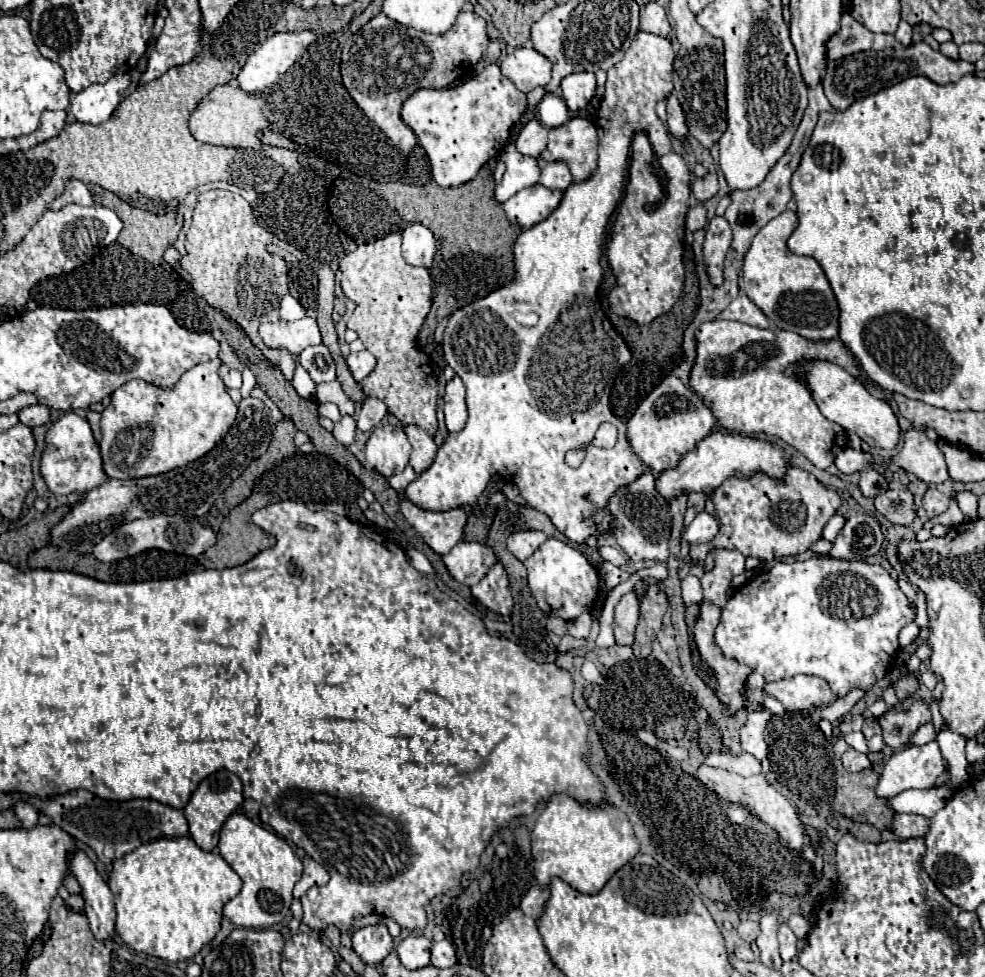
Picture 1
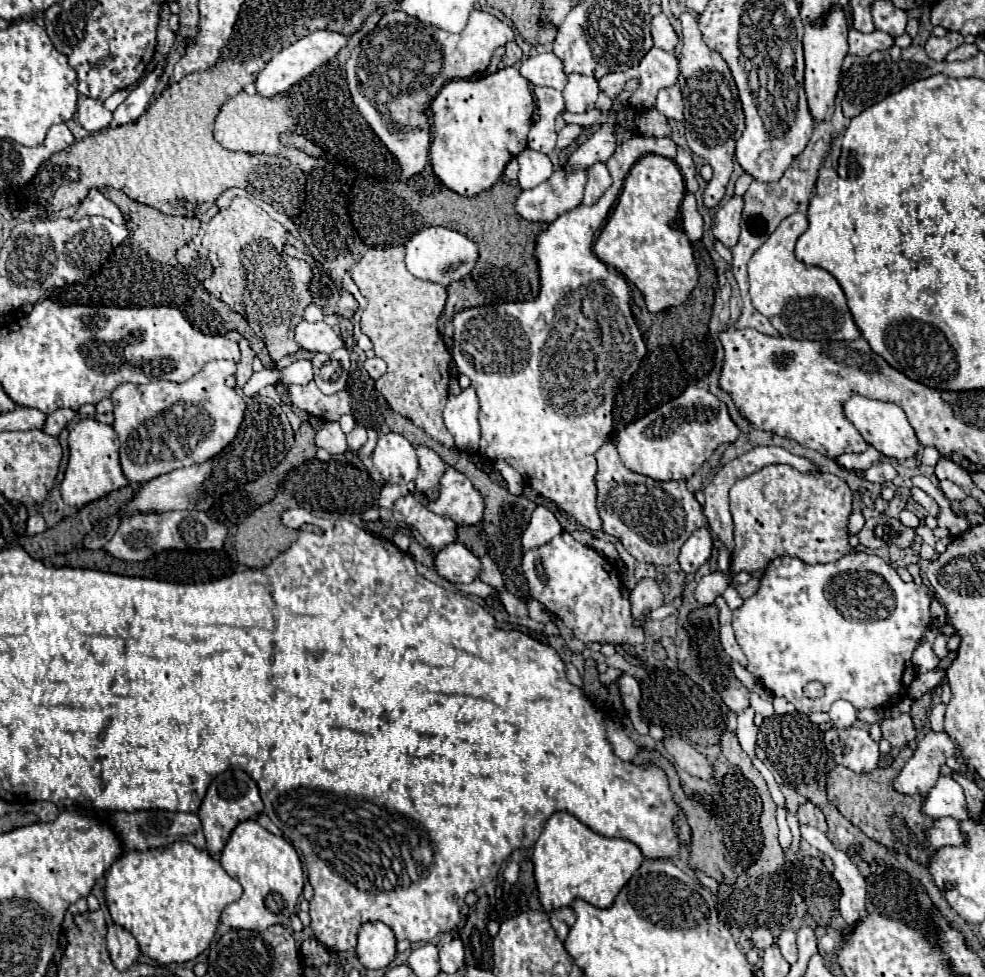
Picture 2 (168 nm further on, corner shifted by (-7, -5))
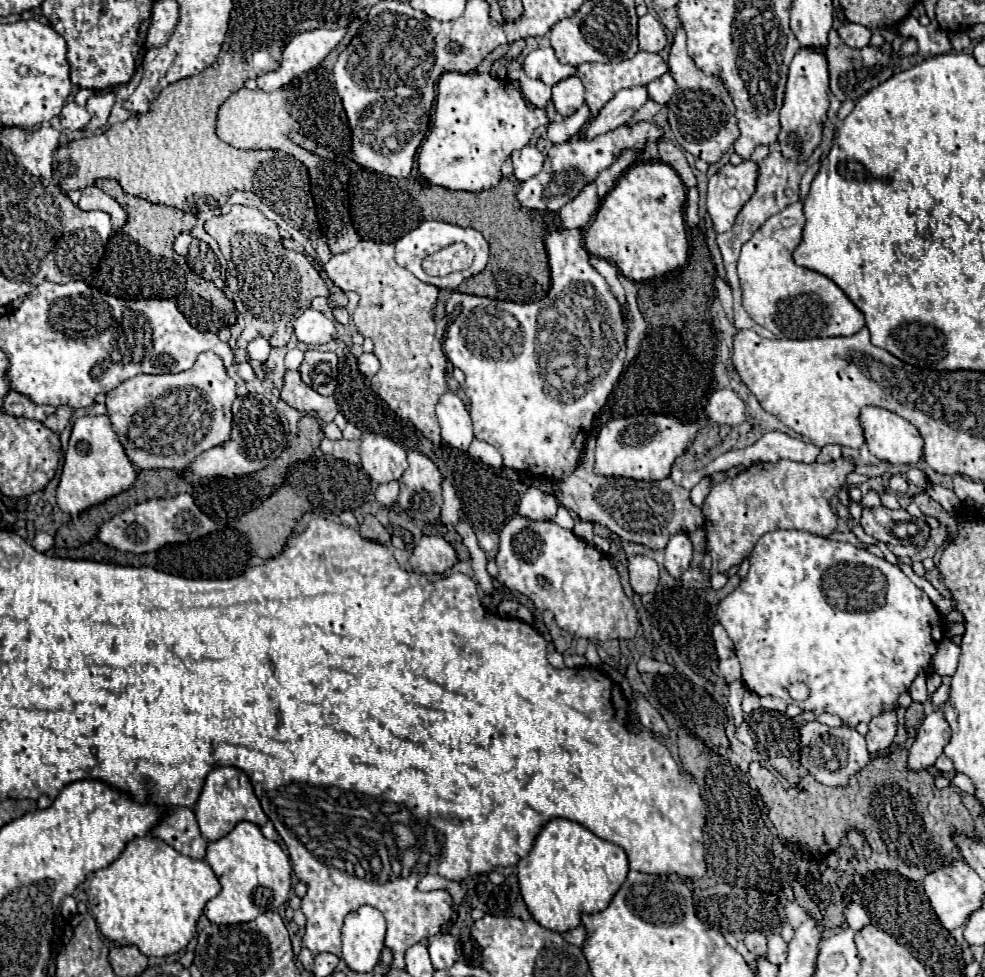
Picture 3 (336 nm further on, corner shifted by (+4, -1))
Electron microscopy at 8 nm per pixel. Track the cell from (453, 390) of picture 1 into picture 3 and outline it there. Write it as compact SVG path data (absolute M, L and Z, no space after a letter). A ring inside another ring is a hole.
M446 392L440 396L436 404L436 416L442 428L442 440L460 452L466 452L474 436L472 436L472 420L464 402L456 394Z

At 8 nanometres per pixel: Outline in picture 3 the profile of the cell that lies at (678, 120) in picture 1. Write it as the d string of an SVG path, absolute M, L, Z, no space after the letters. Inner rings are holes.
M666 72L664 76L652 80L646 88L648 88L648 100L654 100L656 104L666 106L668 100L670 100L670 96L672 96L674 90L676 90L676 82L674 82L674 78Z

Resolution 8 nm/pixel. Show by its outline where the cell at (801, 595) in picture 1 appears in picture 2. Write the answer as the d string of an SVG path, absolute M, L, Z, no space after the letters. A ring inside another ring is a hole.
M849 552L835 562L813 566L795 556L781 556L771 560L765 568L755 596L733 610L733 630L737 644L749 660L747 670L771 690L773 696L793 702L797 712L829 712L831 704L839 698L851 702L857 710L885 710L891 706L893 698L907 694L909 682L915 678L911 656L925 628L931 626L929 604L931 600L921 586L903 582L895 568L875 554ZM811 680L825 686L823 700L803 698L803 686Z

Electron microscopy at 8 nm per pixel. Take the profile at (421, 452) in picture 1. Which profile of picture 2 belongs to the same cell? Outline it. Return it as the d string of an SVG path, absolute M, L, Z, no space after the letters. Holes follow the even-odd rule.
M419 446L417 456L419 456L421 468L419 468L419 476L415 480L415 492L421 498L435 500L435 492L439 492L439 480L441 480L443 472L447 470L447 464L441 460L441 456L437 452L433 452L427 446Z

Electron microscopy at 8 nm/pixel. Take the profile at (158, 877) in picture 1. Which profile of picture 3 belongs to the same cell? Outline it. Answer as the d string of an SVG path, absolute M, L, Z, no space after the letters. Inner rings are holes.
M144 836L126 844L124 852L106 868L86 876L88 908L100 932L114 944L134 944L144 956L170 956L188 946L208 900L222 890L204 860L180 854L164 840Z

